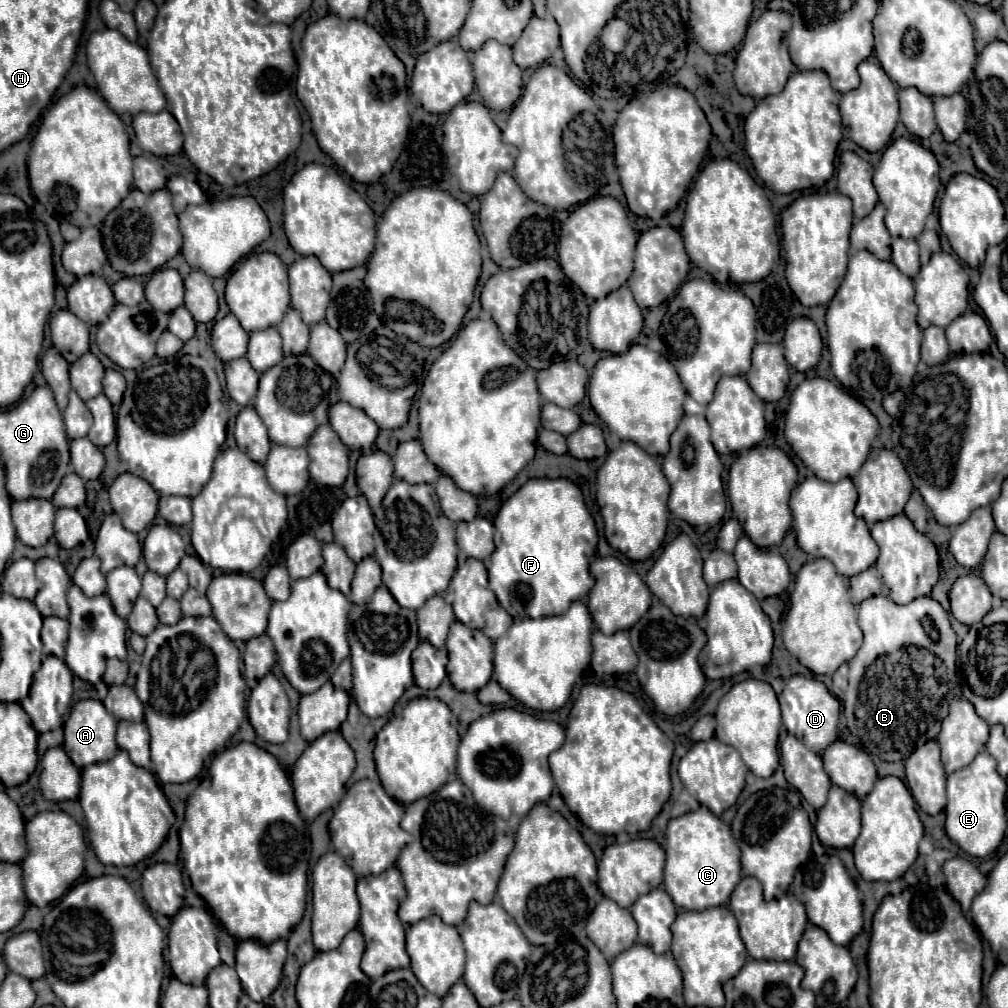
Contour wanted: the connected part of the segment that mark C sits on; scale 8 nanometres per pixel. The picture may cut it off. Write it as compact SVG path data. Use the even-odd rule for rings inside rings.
M706 807L676 817L666 831L666 867L664 889L672 895L678 909L704 911L726 905L736 883L740 881L740 849L732 839L732 829Z

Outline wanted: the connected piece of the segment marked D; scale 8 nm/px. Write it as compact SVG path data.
M804 675L790 677L780 695L780 707L782 707L782 723L788 729L788 733L796 735L806 747L810 747L818 755L824 753L824 749L836 741L840 703L826 689L826 685L822 681L818 681L814 677L804 677Z

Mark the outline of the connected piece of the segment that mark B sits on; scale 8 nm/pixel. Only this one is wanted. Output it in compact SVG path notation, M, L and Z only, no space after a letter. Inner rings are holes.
M884 595L870 597L860 603L858 625L864 633L864 643L856 657L848 663L848 691L842 699L844 715L848 719L846 725L854 737L858 737L858 741L864 737L874 741L874 745L870 743L866 749L868 753L878 755L884 761L904 761L914 749L922 747L930 739L936 739L940 733L940 723L948 715L948 707L956 697L956 633L950 625L948 613L932 597L916 599L910 605L896 605ZM924 615L928 615L938 629L934 653L944 661L950 673L934 671L936 655L932 653L932 639L926 635L920 623ZM912 645L914 665L928 665L928 673L916 669L912 677ZM882 753L886 753L886 757Z

